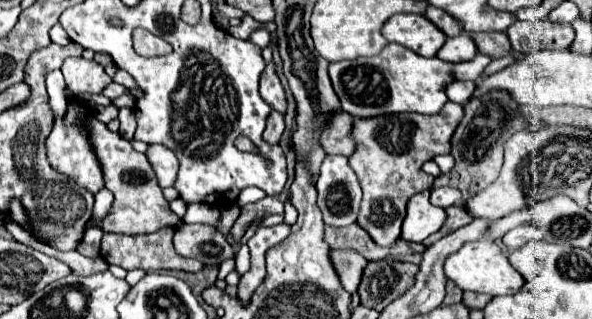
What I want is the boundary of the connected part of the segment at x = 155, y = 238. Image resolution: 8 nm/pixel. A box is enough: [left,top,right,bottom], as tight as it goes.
[102,227,204,271]

